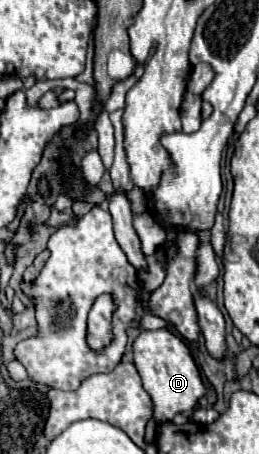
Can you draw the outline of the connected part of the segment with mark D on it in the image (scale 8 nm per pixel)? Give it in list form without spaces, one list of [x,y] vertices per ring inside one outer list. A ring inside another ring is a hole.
[[[169,329],[141,331],[139,337],[133,341],[133,355],[143,387],[153,399],[153,417],[157,423],[171,421],[177,413],[193,411],[197,401],[205,395],[205,385],[201,381],[201,373],[191,357],[189,347]]]

